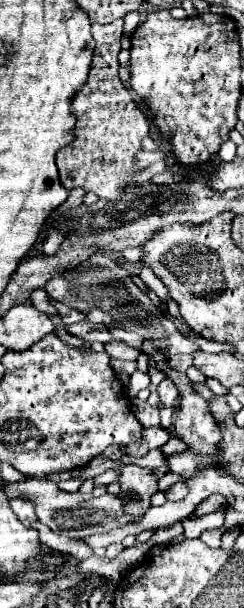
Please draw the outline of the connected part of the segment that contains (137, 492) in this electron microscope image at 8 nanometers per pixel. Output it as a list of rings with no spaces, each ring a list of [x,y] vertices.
[[[130,464],[121,468],[118,482],[125,513],[142,517],[150,508],[150,497],[158,491],[156,471]]]

